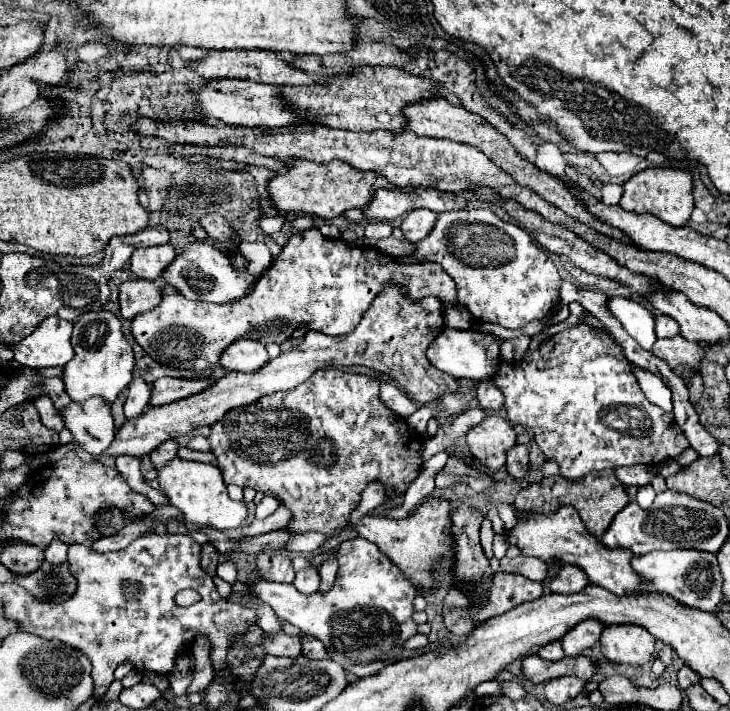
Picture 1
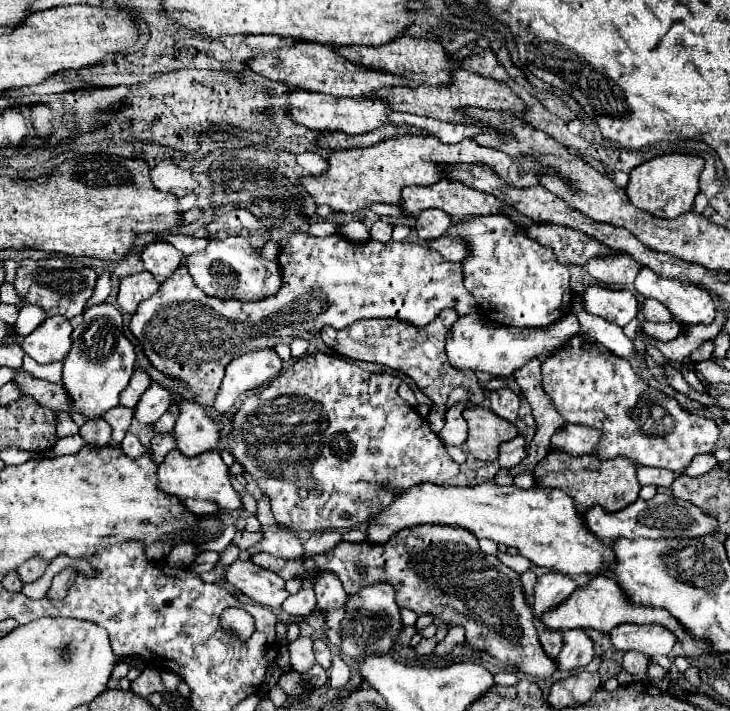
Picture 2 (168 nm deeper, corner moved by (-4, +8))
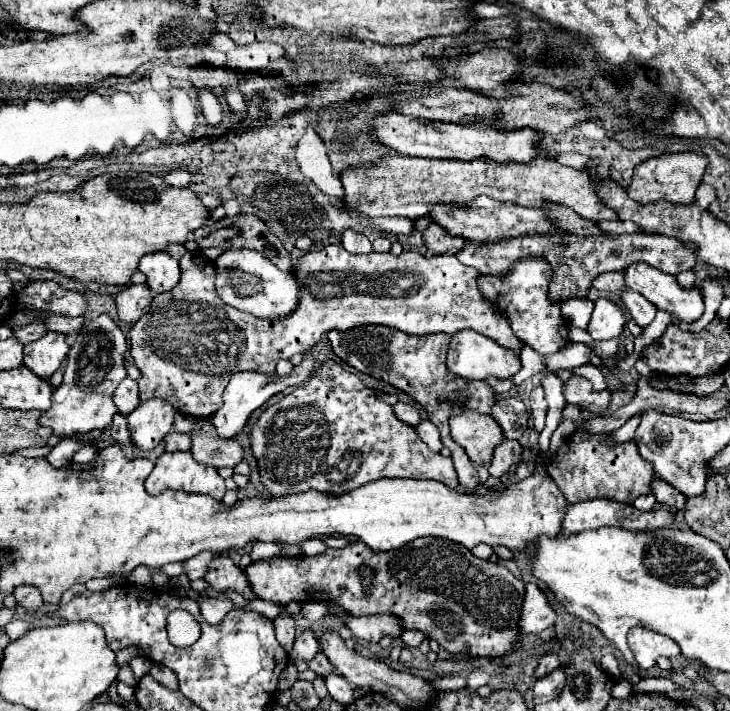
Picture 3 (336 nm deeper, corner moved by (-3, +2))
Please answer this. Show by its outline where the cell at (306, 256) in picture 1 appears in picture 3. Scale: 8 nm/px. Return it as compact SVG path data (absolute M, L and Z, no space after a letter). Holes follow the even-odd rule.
M328 245L320 251L308 251L300 257L296 273L300 277L300 309L288 321L264 321L252 313L238 311L226 305L214 287L216 267L214 261L206 259L200 251L184 253L180 259L182 279L172 291L158 293L150 305L150 311L140 317L130 329L130 355L140 369L140 399L160 397L168 401L178 413L196 419L208 419L222 405L222 393L228 379L240 371L258 371L264 375L274 375L276 363L280 359L290 359L294 353L304 353L320 341L320 337L332 329L346 331L358 325L388 325L412 335L448 333L454 335L462 329L474 329L494 339L498 345L508 347L516 353L522 351L522 341L510 329L506 317L502 317L494 305L478 289L480 271L462 265L454 255L426 257L418 251L404 251L400 257L392 253L366 253L352 255L342 245Z

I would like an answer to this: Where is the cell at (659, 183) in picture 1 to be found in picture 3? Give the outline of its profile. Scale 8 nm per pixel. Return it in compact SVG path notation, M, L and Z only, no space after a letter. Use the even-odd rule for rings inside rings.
M670 153L670 155L646 159L644 163L640 163L634 169L632 183L628 185L628 195L642 205L656 203L656 201L690 205L690 203L694 203L694 193L696 193L698 185L702 183L706 165L708 165L708 159L706 159L706 155L700 155L700 153Z

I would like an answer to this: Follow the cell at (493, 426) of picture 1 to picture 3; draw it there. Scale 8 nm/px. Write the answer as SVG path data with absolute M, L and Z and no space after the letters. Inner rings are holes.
M476 411L452 417L450 435L476 465L490 465L494 447L504 441L500 425L490 415Z

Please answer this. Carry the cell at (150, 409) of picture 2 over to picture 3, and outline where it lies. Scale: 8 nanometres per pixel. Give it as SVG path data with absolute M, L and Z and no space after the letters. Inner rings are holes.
M148 399L128 415L128 429L132 443L142 449L150 451L158 447L158 443L172 431L176 411L172 405L160 399Z

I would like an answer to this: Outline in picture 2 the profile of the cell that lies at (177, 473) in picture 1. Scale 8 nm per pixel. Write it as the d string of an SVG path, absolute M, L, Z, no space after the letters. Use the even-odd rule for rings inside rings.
M177 449L169 451L163 459L163 463L157 469L159 475L159 487L169 493L175 495L179 499L203 499L203 501L213 501L219 505L219 509L239 509L243 507L241 495L233 489L233 485L229 483L229 469L223 463L219 451L205 451L197 457L185 457L181 455Z

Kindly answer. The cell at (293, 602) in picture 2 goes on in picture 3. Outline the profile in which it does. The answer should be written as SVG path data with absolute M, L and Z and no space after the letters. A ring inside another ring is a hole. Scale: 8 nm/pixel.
M304 631L304 633L300 633L296 637L294 647L290 651L290 657L300 659L300 661L312 661L318 651L320 651L320 647L318 647L314 631Z

